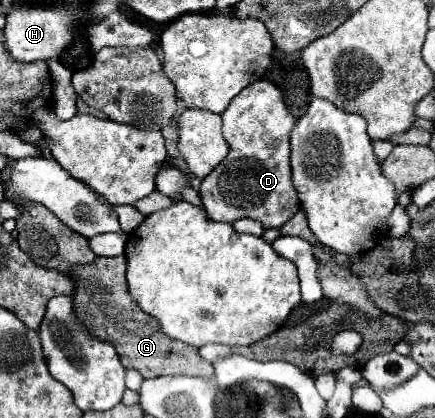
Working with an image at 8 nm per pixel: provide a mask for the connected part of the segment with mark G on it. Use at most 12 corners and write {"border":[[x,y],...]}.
{"border":[[123,255],[71,271],[75,309],[145,379],[213,379],[131,299]]}

